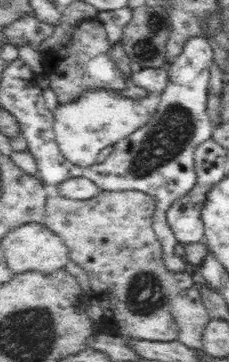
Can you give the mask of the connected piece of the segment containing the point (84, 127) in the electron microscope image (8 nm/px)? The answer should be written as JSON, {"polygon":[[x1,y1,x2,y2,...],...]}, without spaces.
{"polygon":[[95,87,93,91,83,91,75,101,60,103,53,113,54,133,61,154,79,167,95,164,100,151,144,127,157,112,159,101,160,93,149,93,137,100,121,96,115,90]]}

